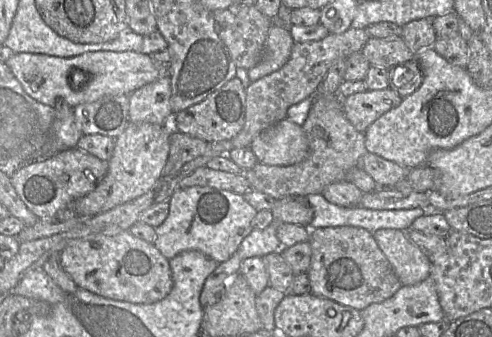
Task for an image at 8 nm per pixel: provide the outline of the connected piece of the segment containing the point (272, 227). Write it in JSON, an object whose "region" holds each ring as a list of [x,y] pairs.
{"region":[[[274,220],[265,229],[253,228],[248,236],[244,238],[235,255],[242,260],[251,257],[265,257],[266,255],[278,252],[282,245],[277,237],[277,228],[282,223]]]}

